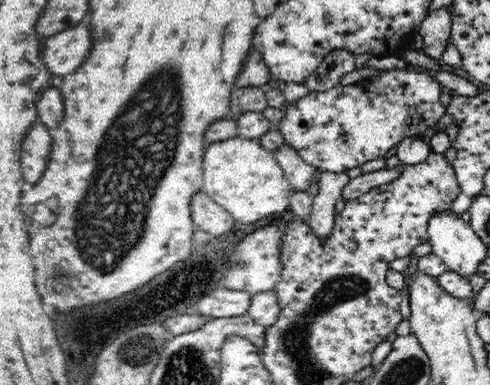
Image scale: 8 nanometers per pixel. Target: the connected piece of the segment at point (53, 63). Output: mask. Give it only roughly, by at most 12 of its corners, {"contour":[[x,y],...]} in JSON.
{"contour":[[87,19],[45,37],[42,58],[65,76],[84,63],[92,46]]}

